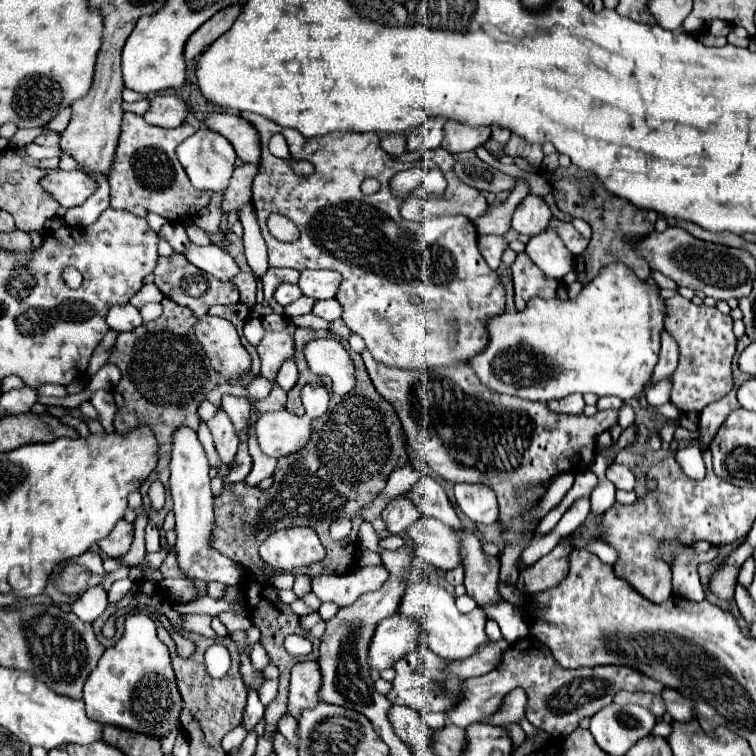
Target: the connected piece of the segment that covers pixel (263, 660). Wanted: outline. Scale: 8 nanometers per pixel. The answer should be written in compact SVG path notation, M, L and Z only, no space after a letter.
M257 641L255 645L253 645L253 649L251 649L251 661L253 661L253 665L255 665L255 669L261 673L261 669L269 663L269 657L267 657L267 653L265 653L265 649L263 649L263 645Z

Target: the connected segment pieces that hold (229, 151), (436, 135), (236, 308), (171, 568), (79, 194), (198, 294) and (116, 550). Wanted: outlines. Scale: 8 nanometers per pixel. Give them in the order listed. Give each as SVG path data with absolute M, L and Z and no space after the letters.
M201 127L189 139L185 139L185 143L179 145L177 155L179 155L179 161L181 161L185 173L189 175L191 185L195 189L211 191L211 193L223 193L227 189L229 177L231 177L231 173L235 169L237 155L235 155L231 143L225 137L221 137L219 133L213 133L207 127Z
M429 117L421 125L417 125L417 129L413 129L413 133L409 133L407 149L409 151L415 151L415 149L427 151L427 149L439 147L445 137L443 125L445 125L443 117Z
M237 303L237 305L215 305L213 309L209 309L209 313L211 315L219 315L223 319L229 319L235 325L235 329L239 331L239 335L241 335L243 323L249 317L249 307L243 305L243 303Z
M168 551L165 561L163 561L163 565L159 567L159 571L161 571L164 578L178 578L182 576L181 569L177 565L176 556L170 551Z
M59 167L47 171L41 179L41 187L65 209L85 203L97 189L95 181L83 171L63 171Z
M173 253L169 257L159 257L159 263L155 267L155 285L165 297L177 299L179 305L189 307L199 317L205 315L209 309L209 305L199 299L237 299L239 301L239 291L233 283L223 283L223 281L215 279L213 275L197 269L195 265L185 261L185 257L181 253Z
M121 519L109 533L109 537L99 541L99 547L107 557L123 557L129 551L131 543L133 543L133 523Z

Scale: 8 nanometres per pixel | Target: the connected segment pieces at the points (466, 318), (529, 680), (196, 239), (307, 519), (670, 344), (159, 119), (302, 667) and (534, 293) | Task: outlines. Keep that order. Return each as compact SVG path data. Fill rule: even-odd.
M243 111L241 117L249 123L255 125L259 137L261 137L261 163L259 163L259 173L255 175L255 181L253 181L253 205L255 205L255 211L257 211L257 219L259 219L259 227L261 227L261 233L263 233L263 239L267 243L267 253L269 253L269 267L291 267L291 269L297 269L297 271L303 271L303 269L333 269L341 275L341 285L339 285L339 291L337 291L337 301L341 303L343 307L343 315L341 319L345 321L345 325L357 333L359 337L363 337L363 341L367 343L367 351L373 355L375 361L381 361L385 365L391 365L391 367L415 367L415 369L431 369L431 367L443 367L443 365L453 365L453 363L469 363L477 353L481 353L487 345L487 331L485 331L485 319L493 317L493 315L501 315L505 311L505 291L503 291L503 285L497 277L497 273L493 269L489 269L489 265L485 263L485 259L481 257L479 249L477 249L477 229L475 225L467 219L467 217L461 217L461 215L441 215L441 217L431 217L431 219L425 219L425 221L407 221L401 217L399 209L401 209L401 203L403 199L397 199L391 195L389 191L389 181L395 173L399 171L405 171L405 169L411 169L415 165L423 167L427 171L425 175L425 181L413 191L415 197L431 197L431 195L437 195L441 197L447 189L447 181L443 177L443 171L437 167L437 163L433 161L419 161L419 163L401 163L401 161L395 161L393 155L389 155L387 151L381 149L379 145L379 137L377 133L343 133L343 135L325 135L325 137L313 137L313 139L305 139L301 133L297 133L295 129L283 129L279 125L275 125L273 121L265 119L263 115L255 115L255 113L249 113L249 111ZM273 133L283 133L285 139L287 139L287 145L289 145L289 153L293 159L305 159L305 161L311 161L313 167L315 167L315 173L309 175L309 177L299 177L291 171L289 167L289 161L285 159L277 159L269 153L267 149L267 143L271 139ZM365 177L375 177L379 183L381 183L381 189L373 195L363 195L361 193L361 181ZM271 213L279 213L279 215L285 215L287 219L291 219L299 231L301 231L301 237L295 241L295 243L281 243L279 239L275 239L269 229L267 229L267 217Z
M527 635L525 639L513 643L503 653L503 663L493 669L487 675L467 679L465 681L465 695L463 701L449 711L449 721L461 727L467 727L471 723L481 721L485 715L495 713L501 699L521 687L527 693L527 709L525 717L531 725L537 729L547 731L551 737L567 737L571 731L579 727L579 721L585 717L593 717L597 711L601 711L605 705L611 703L615 693L619 691L649 691L659 693L663 687L645 677L643 673L631 669L631 667L593 667L593 669L563 669L555 663L551 651L547 645L543 645L533 635Z
M185 224L185 226L188 226L186 227L186 232L191 243L195 243L195 245L209 245L211 243L209 235L203 229L199 229L197 225Z
M351 351L351 357L355 363L355 377L359 379L355 389L345 397L333 397L329 401L327 413L311 423L313 437L305 449L277 461L271 489L249 493L249 489L223 487L221 495L215 497L211 545L217 551L225 551L227 555L231 553L229 557L245 569L263 565L257 549L267 535L281 527L303 525L315 529L325 547L325 559L323 563L317 563L323 567L323 575L345 575L355 563L357 531L351 531L351 535L343 541L333 541L327 531L329 523L337 517L349 517L355 523L361 523L361 507L377 497L377 493L385 487L387 477L401 465L401 461L403 465L407 463L403 443L405 435L397 413L375 391L361 355Z
M665 331L661 335L661 353L659 353L659 363L655 365L655 371L653 371L653 377L649 381L649 385L645 385L645 389L641 391L641 395L647 395L647 389L663 379L667 379L675 367L677 367L677 359L679 359L679 353L677 353L677 343L671 339L671 335Z
M157 95L151 99L149 111L143 115L149 125L155 127L179 127L187 117L187 105L181 97L173 95Z
M315 661L295 663L289 683L289 713L297 719L305 709L313 709L319 703L317 691L321 687L321 673Z
M519 253L515 263L511 265L513 271L513 283L515 283L515 305L521 311L525 303L531 297L557 297L557 291L561 287L559 281L553 281L533 265L527 253Z

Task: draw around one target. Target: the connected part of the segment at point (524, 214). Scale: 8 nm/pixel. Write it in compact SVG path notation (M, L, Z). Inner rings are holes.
M527 195L515 209L513 213L513 229L521 235L537 235L541 233L547 223L551 219L551 211L547 207L547 203L543 201L543 197L537 197L537 195Z

